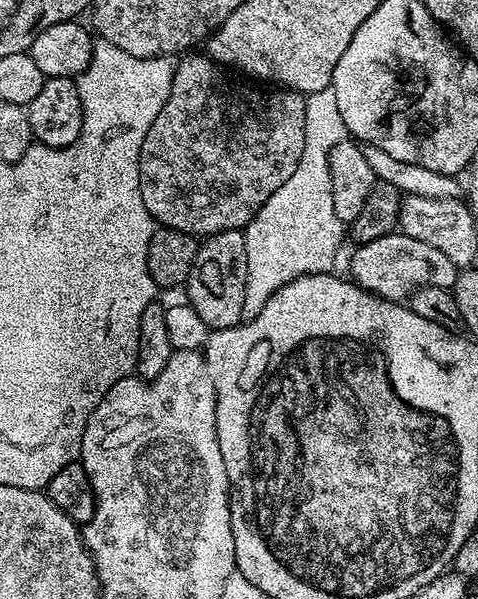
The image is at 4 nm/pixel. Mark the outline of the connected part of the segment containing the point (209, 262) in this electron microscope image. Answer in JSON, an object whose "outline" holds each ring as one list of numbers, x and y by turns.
{"outline":[[243,230,210,234,197,245,194,264,186,283,187,290,187,305,198,312,209,331,240,325,244,318,242,304,246,300,246,240]]}

